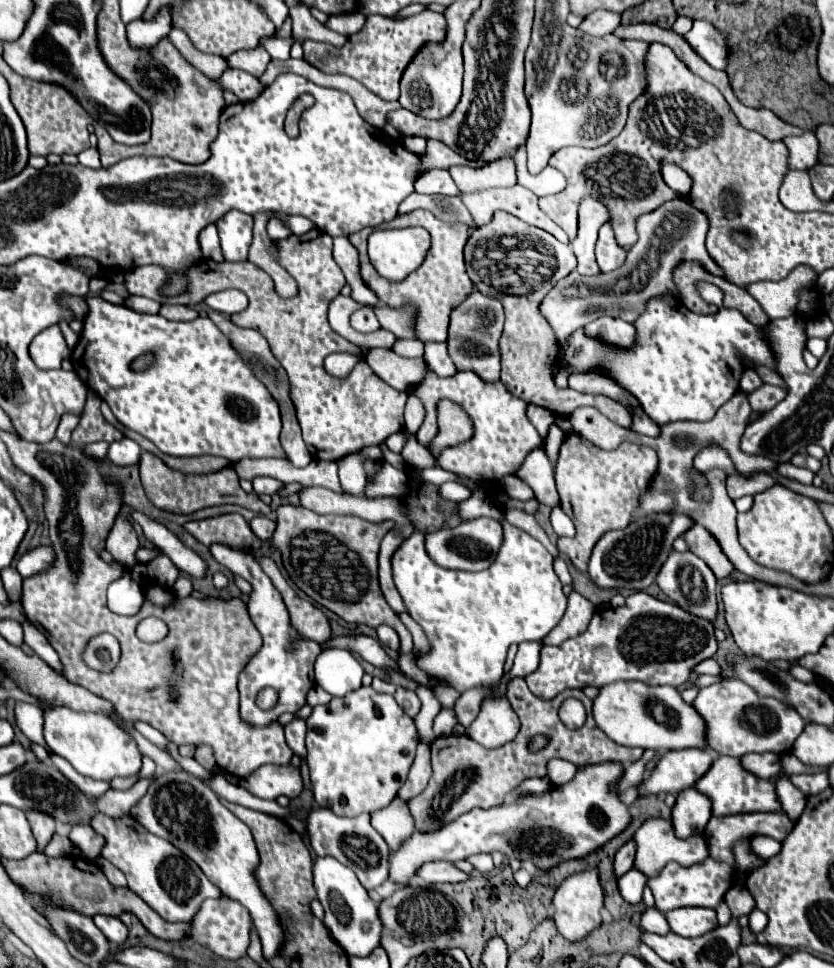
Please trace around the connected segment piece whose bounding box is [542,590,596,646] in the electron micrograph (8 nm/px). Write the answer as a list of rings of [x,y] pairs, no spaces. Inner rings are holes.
[[[572,590],[568,596],[564,616],[542,642],[556,646],[556,644],[562,644],[564,640],[570,640],[572,636],[580,636],[582,632],[586,632],[586,628],[588,628],[595,612],[596,606],[594,604],[575,590]],[[569,601],[571,601],[570,604]]]

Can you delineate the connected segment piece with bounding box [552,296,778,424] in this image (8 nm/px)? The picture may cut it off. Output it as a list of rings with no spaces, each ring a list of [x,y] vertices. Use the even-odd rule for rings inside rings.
[[[656,296],[654,300],[646,302],[646,308],[634,322],[634,328],[638,332],[634,348],[610,348],[608,344],[602,344],[602,340],[586,336],[584,328],[572,332],[566,344],[558,344],[552,372],[560,372],[564,364],[568,364],[568,374],[592,372],[594,368],[598,368],[598,372],[606,372],[606,376],[614,378],[614,382],[630,392],[640,402],[646,416],[650,416],[650,420],[658,424],[674,420],[710,420],[718,412],[718,408],[738,392],[746,362],[752,366],[766,366],[776,372],[778,360],[770,346],[766,328],[750,324],[750,320],[742,316],[742,312],[732,308],[720,308],[716,314],[694,314],[674,296]]]

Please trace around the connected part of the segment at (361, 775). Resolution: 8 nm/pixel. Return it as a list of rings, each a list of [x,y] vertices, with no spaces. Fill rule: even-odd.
[[[370,686],[358,688],[344,698],[332,698],[326,706],[316,706],[306,720],[306,726],[306,762],[318,806],[330,808],[338,816],[358,816],[362,812],[372,814],[390,804],[398,788],[406,782],[418,744],[418,730],[414,726],[414,720],[402,712],[392,696],[378,694]]]

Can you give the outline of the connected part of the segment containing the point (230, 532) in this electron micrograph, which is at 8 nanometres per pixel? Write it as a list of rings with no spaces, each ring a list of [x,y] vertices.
[[[224,514],[216,518],[186,522],[184,530],[204,546],[224,544],[236,550],[242,550],[244,546],[254,546],[256,550],[260,546],[260,540],[252,534],[248,522],[240,514]]]

